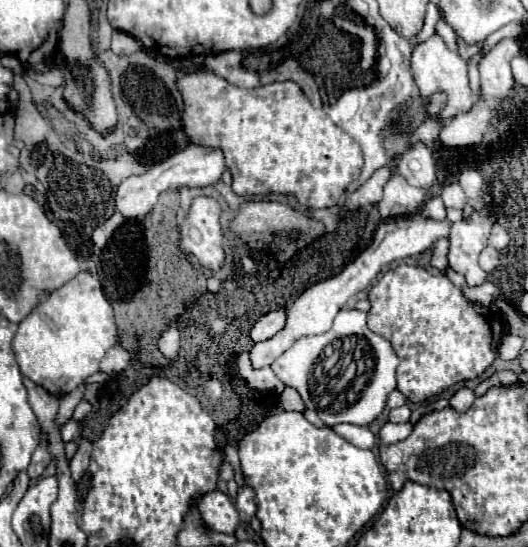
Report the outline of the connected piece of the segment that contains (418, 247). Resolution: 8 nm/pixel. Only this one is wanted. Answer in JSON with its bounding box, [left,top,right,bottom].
[251,213,451,367]

